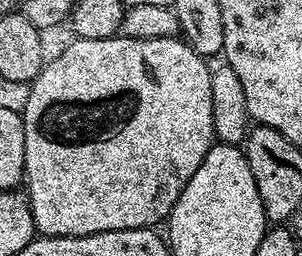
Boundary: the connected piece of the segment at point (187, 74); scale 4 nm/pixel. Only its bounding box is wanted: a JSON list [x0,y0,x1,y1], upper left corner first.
[22,34,216,236]

